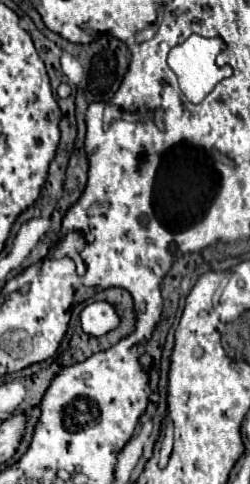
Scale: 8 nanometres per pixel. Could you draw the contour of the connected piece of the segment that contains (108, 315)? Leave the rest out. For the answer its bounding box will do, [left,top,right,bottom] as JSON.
[79,301,119,337]

